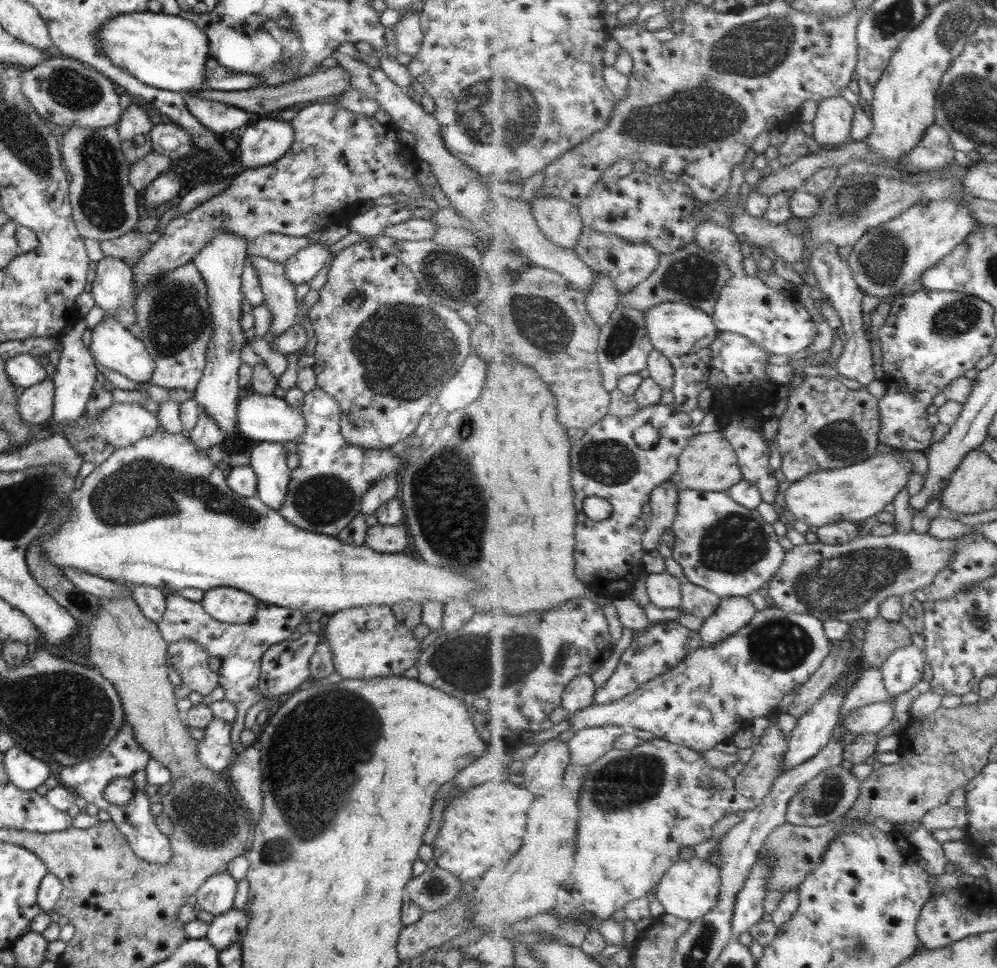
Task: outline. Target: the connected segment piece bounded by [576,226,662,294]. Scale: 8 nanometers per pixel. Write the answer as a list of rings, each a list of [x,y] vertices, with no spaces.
[[[584,226],[582,237],[577,246],[577,255],[581,257],[595,273],[609,275],[615,281],[617,289],[627,294],[642,285],[659,267],[661,253],[646,243],[627,243],[627,240],[615,234],[603,234],[597,230]]]

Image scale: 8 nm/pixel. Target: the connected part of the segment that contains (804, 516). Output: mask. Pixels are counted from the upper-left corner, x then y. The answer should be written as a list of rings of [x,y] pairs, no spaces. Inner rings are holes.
[[[881,449],[873,457],[862,463],[851,465],[842,469],[825,469],[809,473],[805,478],[795,482],[786,490],[785,499],[788,512],[791,512],[796,520],[813,527],[834,525],[841,521],[860,523],[867,518],[873,518],[875,514],[883,512],[887,504],[895,500],[895,496],[907,486],[909,476],[913,474],[913,462],[909,456],[902,453],[894,453],[893,450]]]

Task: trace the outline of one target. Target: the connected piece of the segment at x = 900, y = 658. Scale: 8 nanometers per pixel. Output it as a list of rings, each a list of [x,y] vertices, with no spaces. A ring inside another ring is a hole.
[[[915,645],[901,647],[882,664],[883,682],[889,695],[896,699],[923,680],[926,651]]]

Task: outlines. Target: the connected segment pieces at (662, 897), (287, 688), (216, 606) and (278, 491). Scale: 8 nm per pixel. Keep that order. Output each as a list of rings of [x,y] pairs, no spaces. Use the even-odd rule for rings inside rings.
[[[694,856],[688,860],[677,860],[656,886],[656,899],[665,912],[674,914],[684,921],[696,921],[711,913],[722,893],[722,874],[710,859]]]
[[[307,631],[295,639],[285,639],[271,645],[260,658],[260,671],[258,674],[257,689],[264,698],[278,698],[281,694],[295,692],[302,683],[310,679],[308,660],[313,654],[319,636],[317,633]]]
[[[227,588],[204,591],[200,600],[202,609],[217,622],[249,622],[257,611],[258,600],[246,592]]]
[[[251,443],[247,447],[249,466],[256,476],[256,497],[269,508],[276,510],[282,503],[290,479],[285,465],[286,450],[281,443]]]

